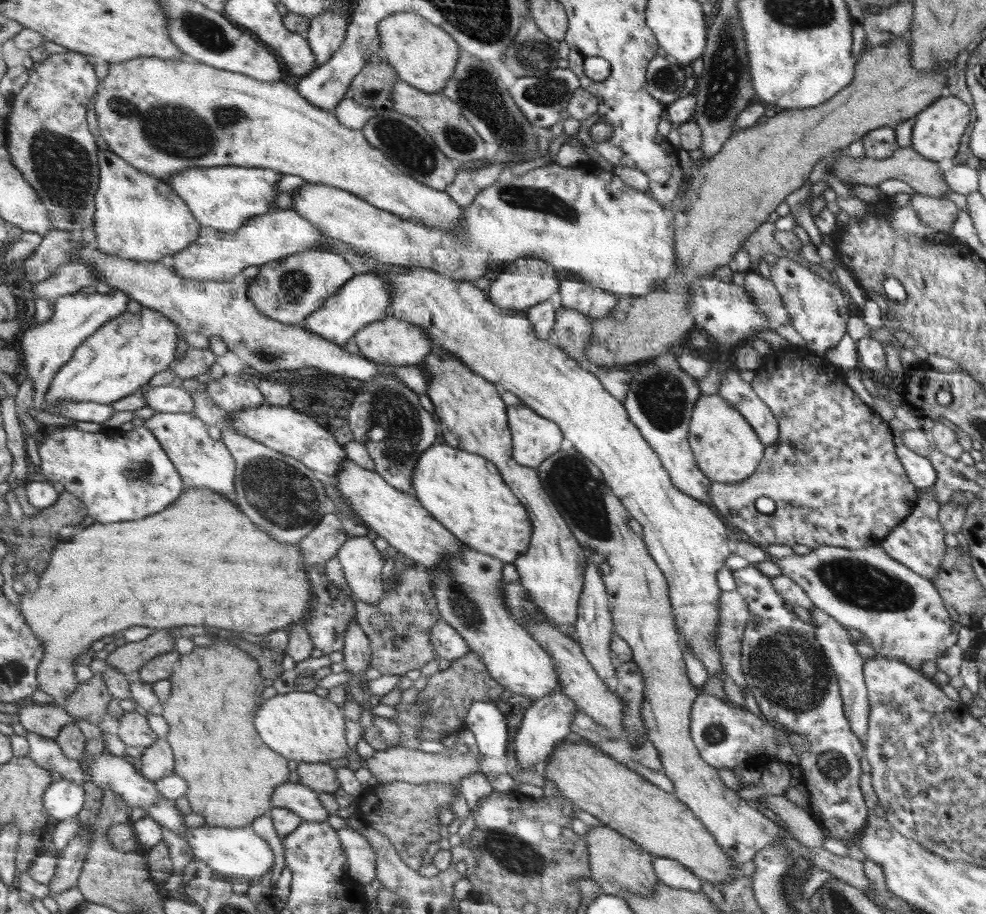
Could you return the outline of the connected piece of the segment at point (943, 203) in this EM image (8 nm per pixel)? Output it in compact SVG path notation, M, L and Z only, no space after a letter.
M915 193L909 203L912 204L922 224L934 228L936 232L946 233L946 230L951 230L960 213L958 206L947 198Z

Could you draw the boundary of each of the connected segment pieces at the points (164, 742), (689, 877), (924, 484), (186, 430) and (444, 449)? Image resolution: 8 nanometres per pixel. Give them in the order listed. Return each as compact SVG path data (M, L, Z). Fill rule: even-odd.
M167 737L159 738L152 747L144 749L141 772L148 780L158 782L175 774L177 759L175 750L172 748Z
M654 856L653 867L659 882L672 888L698 892L705 883L698 878L688 867L670 858Z
M899 424L896 425L896 428L892 428L892 432L894 432L896 456L902 463L902 466L906 468L910 482L912 482L914 486L923 489L932 486L936 482L937 472L929 461L929 458L910 450L903 443L903 429Z
M160 412L145 420L145 427L152 430L161 440L162 446L169 452L170 458L177 464L188 489L212 489L224 493L239 504L236 488L237 460L228 445L222 440L210 436L210 426L195 412Z
M446 442L433 444L418 459L413 472L413 494L425 509L468 547L513 563L529 550L533 523L525 505L504 484L493 461L478 453L454 448Z

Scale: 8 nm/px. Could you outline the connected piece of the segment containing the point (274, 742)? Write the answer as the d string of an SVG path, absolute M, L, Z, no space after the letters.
M313 691L278 694L262 704L262 712L258 712L258 732L262 732L262 740L270 744L274 752L290 761L328 763L344 758L348 752L342 712L326 697L317 696Z

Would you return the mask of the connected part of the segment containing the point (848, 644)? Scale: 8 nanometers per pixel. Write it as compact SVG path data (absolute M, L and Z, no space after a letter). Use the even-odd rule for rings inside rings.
M814 607L810 611L810 623L814 624L814 629L817 630L817 641L821 642L822 649L825 650L826 657L829 658L833 672L837 676L840 696L844 702L845 715L849 719L850 728L864 745L867 739L864 734L867 734L870 709L870 700L863 675L865 661L859 656L856 646L848 634L848 629L844 625L836 622L834 618L818 607Z

